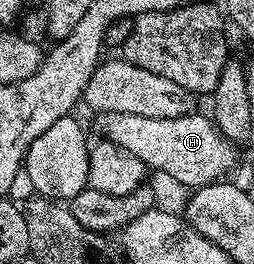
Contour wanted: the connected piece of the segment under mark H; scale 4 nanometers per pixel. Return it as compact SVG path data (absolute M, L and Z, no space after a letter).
M200 111L187 114L186 117L176 117L175 119L147 119L143 115L131 115L130 113L103 113L100 114L101 121L100 136L107 141L113 141L117 148L135 155L150 170L158 169L161 173L166 173L173 181L178 181L181 185L186 185L186 190L201 189L204 185L224 178L237 165L238 146L232 141L228 141L217 129L217 124L213 122L212 116L205 117Z

